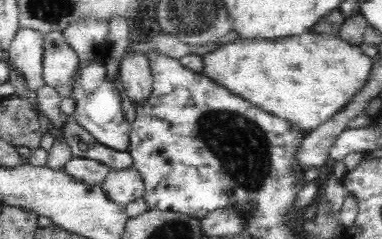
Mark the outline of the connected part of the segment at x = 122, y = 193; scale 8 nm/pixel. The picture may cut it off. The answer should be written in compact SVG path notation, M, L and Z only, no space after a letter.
M132 164L127 168L111 169L101 185L109 200L124 207L141 198L144 193L144 183L139 171Z

